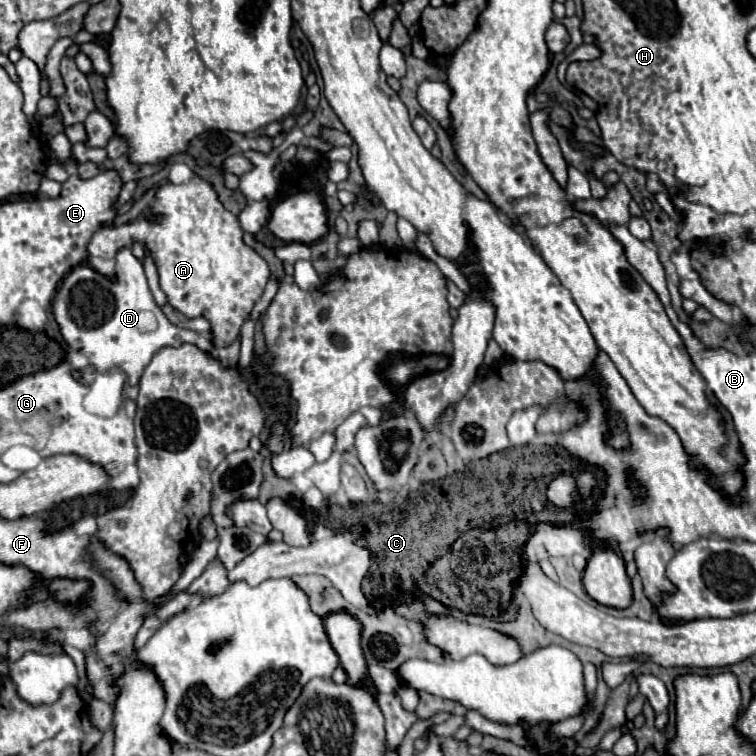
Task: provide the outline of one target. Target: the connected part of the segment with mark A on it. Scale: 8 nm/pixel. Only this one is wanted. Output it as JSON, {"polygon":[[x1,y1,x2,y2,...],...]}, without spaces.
{"polygon":[[197,175,183,185,165,183,149,209,159,215,157,223,149,223,141,215,129,225,103,227,91,237,87,253,91,257,113,259,121,245,131,245,133,241,147,243,157,261,161,289,171,307,187,319,205,317,211,323,214,346,228,346,237,339,243,321,269,281,265,259,243,243,237,217,219,203,213,187]]}

